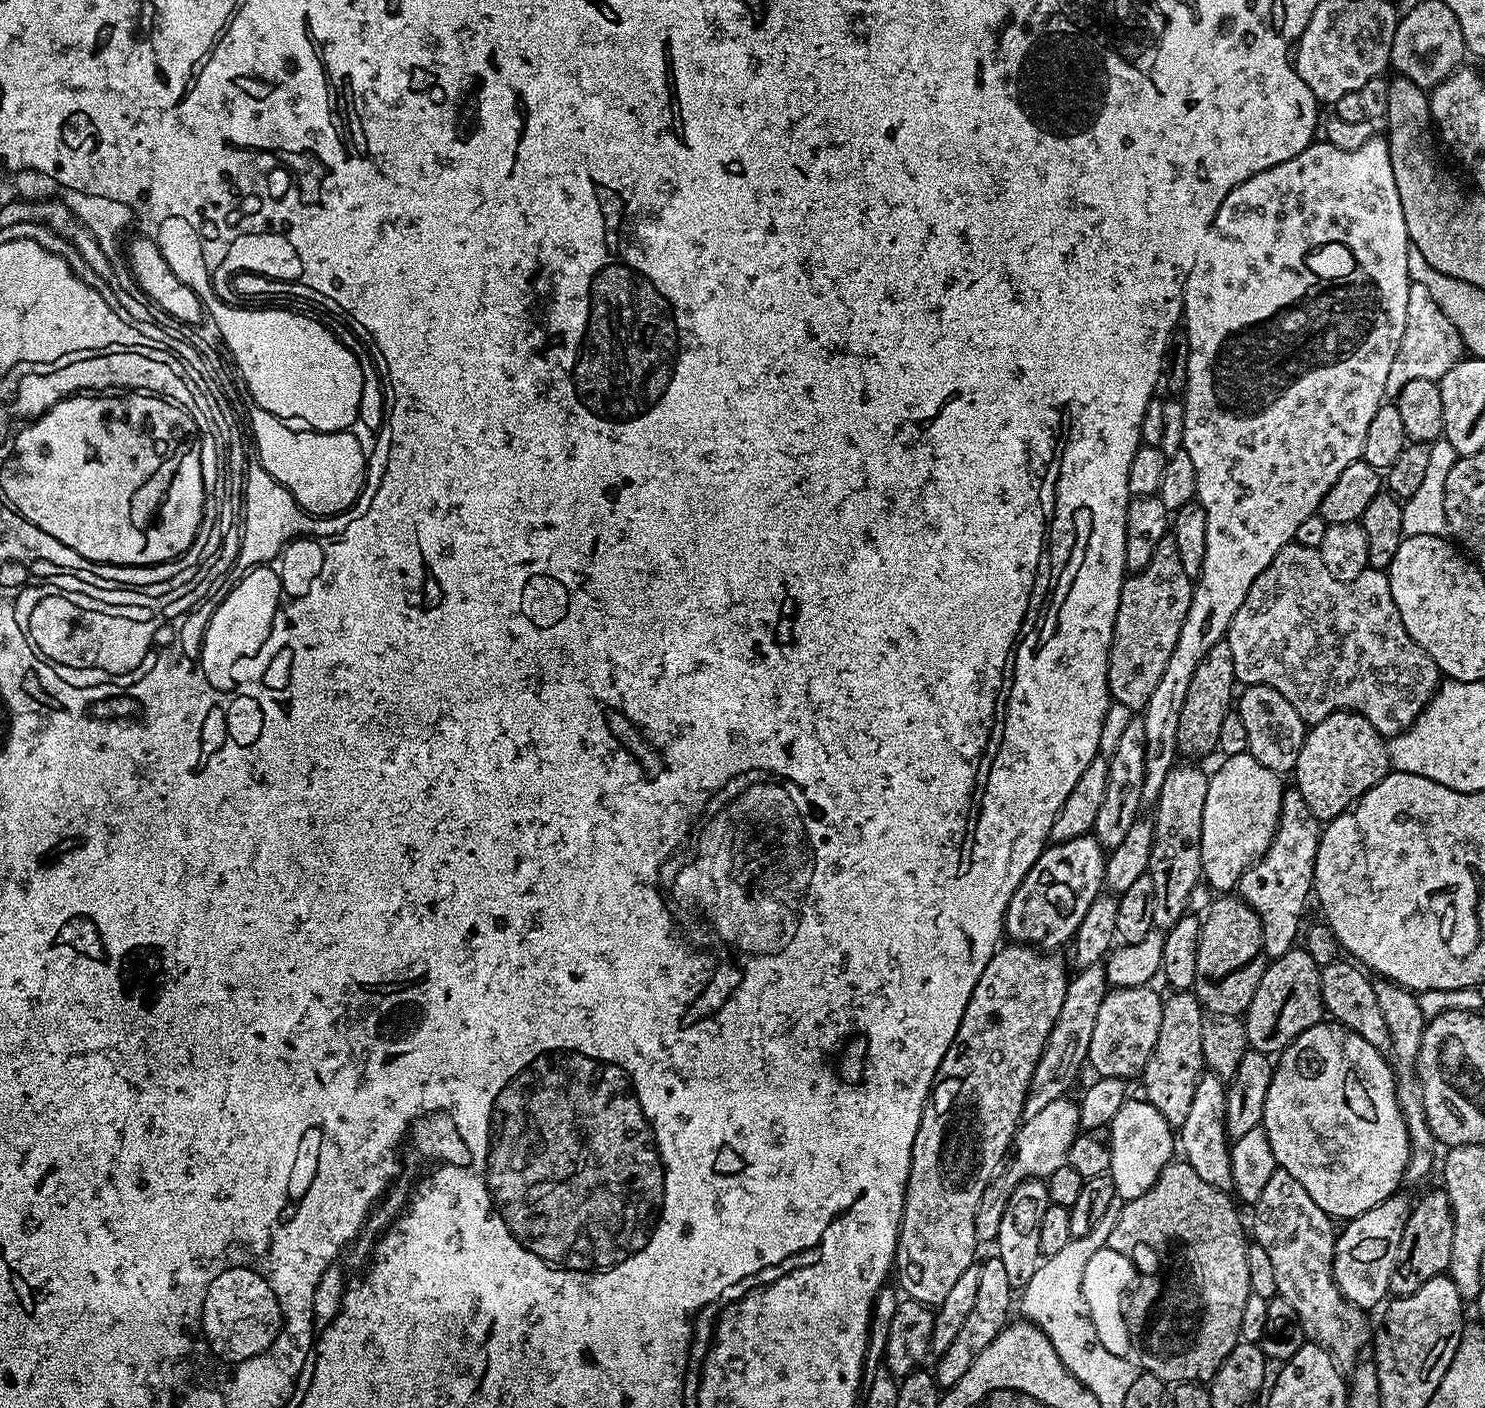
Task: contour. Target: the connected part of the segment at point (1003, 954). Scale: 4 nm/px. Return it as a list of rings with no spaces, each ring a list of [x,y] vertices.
[[[1015,942],[1009,943],[1005,946],[997,947],[995,954],[990,958],[990,962],[986,962],[986,970],[982,970],[982,978],[978,978],[978,986],[974,986],[974,994],[970,994],[970,1002],[966,1002],[966,1010],[962,1014],[962,1022],[958,1026],[958,1034],[954,1034],[954,1042],[950,1042],[950,1046],[946,1050],[946,1054],[942,1058],[942,1062],[938,1066],[936,1071],[936,1081],[932,1083],[932,1091],[928,1093],[928,1103],[924,1105],[924,1113],[920,1119],[920,1125],[918,1126],[918,1134],[914,1134],[914,1146],[912,1147],[912,1161],[910,1162],[910,1174],[908,1175],[908,1188],[904,1191],[904,1213],[900,1219],[900,1237],[896,1243],[896,1254],[894,1257],[894,1276],[900,1279],[899,1291],[903,1293],[907,1299],[916,1300],[920,1304],[927,1304],[929,1306],[939,1306],[942,1302],[942,1298],[946,1298],[946,1293],[954,1287],[954,1282],[958,1282],[958,1278],[962,1278],[962,1274],[968,1268],[973,1267],[974,1261],[972,1260],[976,1256],[975,1248],[978,1248],[978,1241],[974,1234],[974,1214],[978,1214],[978,1198],[982,1198],[982,1190],[986,1190],[986,1186],[990,1182],[990,1178],[996,1176],[996,1171],[999,1170],[1000,1164],[1004,1160],[1004,1157],[1008,1155],[1013,1139],[1016,1135],[1016,1129],[1020,1127],[1022,1123],[1022,1117],[1024,1115],[1024,1095],[1026,1090],[1030,1086],[1030,1078],[1034,1074],[1034,1066],[1038,1062],[1038,1058],[1042,1054],[1042,1050],[1046,1046],[1046,1038],[1050,1038],[1050,1030],[1054,1030],[1054,1022],[1058,1018],[1058,1010],[1062,1010],[1062,1001],[1066,999],[1066,990],[1068,989],[1068,981],[1070,979],[1070,971],[1064,965],[1064,960],[1060,957],[1060,954],[1045,954],[1043,951],[1037,950],[1026,944],[1017,944]]]

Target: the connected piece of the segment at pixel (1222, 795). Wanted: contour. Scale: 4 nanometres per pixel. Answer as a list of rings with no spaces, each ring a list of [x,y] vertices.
[[[1248,752],[1225,757],[1216,772],[1209,775],[1206,802],[1203,803],[1201,873],[1207,885],[1216,892],[1228,892],[1239,885],[1242,874],[1272,845],[1284,793],[1281,775],[1262,766]]]

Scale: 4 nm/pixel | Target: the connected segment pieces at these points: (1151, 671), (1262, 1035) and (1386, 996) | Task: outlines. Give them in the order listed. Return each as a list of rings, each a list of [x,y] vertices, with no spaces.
[[[1171,534],[1164,536],[1154,554],[1138,572],[1125,575],[1122,594],[1118,598],[1118,614],[1114,618],[1114,634],[1108,655],[1108,694],[1115,703],[1133,710],[1143,710],[1150,694],[1158,687],[1158,678],[1166,671],[1166,662],[1178,646],[1178,634],[1182,634],[1182,622],[1190,610],[1193,577],[1182,570],[1182,558],[1178,558],[1178,546]]]
[[[1293,946],[1289,952],[1269,963],[1262,974],[1262,982],[1258,982],[1258,990],[1254,990],[1254,998],[1250,998],[1250,1006],[1242,1013],[1251,1051],[1279,1054],[1298,1038],[1298,1034],[1325,1019],[1320,969],[1321,965],[1316,964],[1302,946]]]
[[[1383,978],[1377,979],[1375,985],[1378,1007],[1384,1012],[1386,1028],[1390,1034],[1390,1060],[1396,1073],[1396,1097],[1398,1106],[1404,1115],[1410,1142],[1408,1165],[1404,1171],[1404,1184],[1410,1186],[1410,1184],[1422,1183],[1431,1174],[1432,1163],[1435,1160],[1437,1163],[1438,1160],[1438,1152],[1437,1156],[1435,1152],[1435,1148],[1438,1148],[1438,1141],[1426,1120],[1426,1106],[1422,1104],[1422,1086],[1420,1079],[1416,1076],[1416,1059],[1422,1046],[1426,1019],[1422,1010],[1419,1009],[1417,993],[1410,991],[1409,988],[1403,988],[1400,984],[1395,984],[1392,980]]]

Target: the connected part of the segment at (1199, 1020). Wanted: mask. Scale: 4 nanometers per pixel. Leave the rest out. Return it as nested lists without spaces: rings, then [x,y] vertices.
[[[1176,990],[1168,995],[1172,996],[1163,997],[1162,1026],[1158,1029],[1158,1042],[1154,1042],[1154,1050],[1142,1073],[1142,1096],[1155,1106],[1162,1118],[1166,1118],[1173,1130],[1179,1130],[1182,1122],[1186,1122],[1190,1101],[1194,1099],[1194,1086],[1198,1086],[1200,1077],[1206,1071],[1202,1054],[1202,1026],[1206,1012],[1195,991]]]

